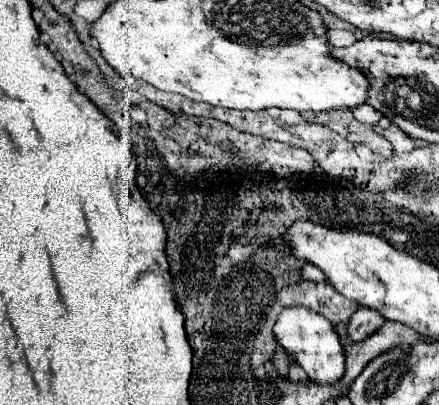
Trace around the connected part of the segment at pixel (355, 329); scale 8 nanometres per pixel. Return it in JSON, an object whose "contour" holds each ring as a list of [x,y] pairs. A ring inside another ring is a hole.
{"contour":[[[359,307],[359,311],[355,311],[347,323],[347,341],[361,341],[363,337],[371,335],[371,331],[375,331],[375,327],[381,327],[383,317],[377,311],[371,311],[367,307]]]}

